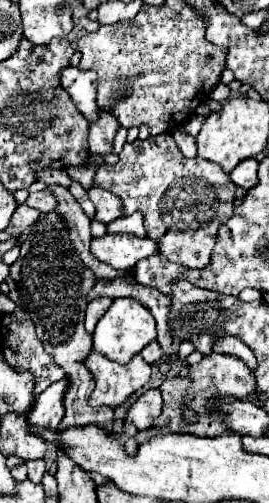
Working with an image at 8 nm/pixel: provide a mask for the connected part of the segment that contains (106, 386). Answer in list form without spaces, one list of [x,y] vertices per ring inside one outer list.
[[[91,352],[84,362],[95,378],[95,390],[91,394],[91,406],[119,406],[133,392],[143,388],[151,376],[151,366],[141,358],[133,356],[127,364],[111,362],[105,356]]]

